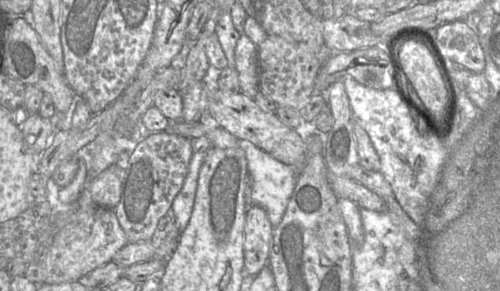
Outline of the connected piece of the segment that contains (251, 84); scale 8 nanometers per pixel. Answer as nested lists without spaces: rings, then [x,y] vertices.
[[[241,34],[234,50],[234,67],[238,72],[240,92],[253,98],[259,90],[257,45]]]

